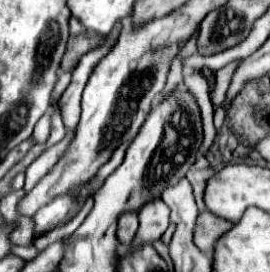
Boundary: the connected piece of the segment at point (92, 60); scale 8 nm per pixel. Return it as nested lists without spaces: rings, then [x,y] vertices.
[[[117,21],[115,27],[105,35],[103,45],[87,51],[81,57],[81,61],[79,61],[75,73],[73,73],[71,85],[65,89],[65,93],[61,95],[61,101],[59,101],[61,111],[63,111],[63,121],[65,121],[67,129],[75,129],[75,125],[79,121],[79,115],[81,115],[81,93],[83,93],[83,87],[85,87],[87,79],[89,79],[91,69],[97,65],[97,61],[103,55],[107,55],[109,47],[113,47],[113,43],[117,43],[117,35],[119,35],[121,29],[123,29],[123,21]]]

